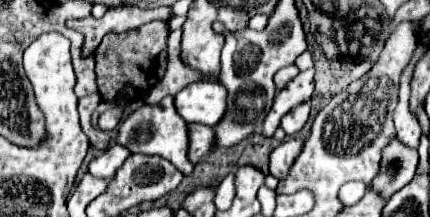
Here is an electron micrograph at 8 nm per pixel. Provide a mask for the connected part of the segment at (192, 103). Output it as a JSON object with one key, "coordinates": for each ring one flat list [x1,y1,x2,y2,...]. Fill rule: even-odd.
{"coordinates":[[196,82,176,94,178,114,186,122,216,126,226,114,226,88,220,82]]}

